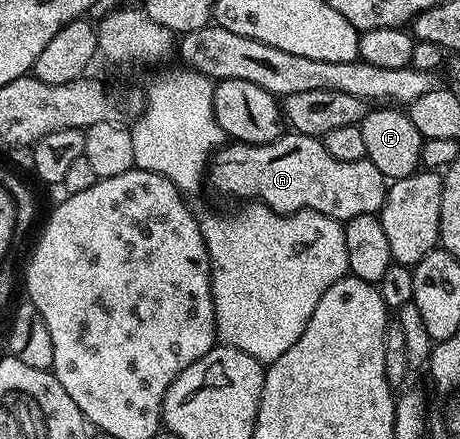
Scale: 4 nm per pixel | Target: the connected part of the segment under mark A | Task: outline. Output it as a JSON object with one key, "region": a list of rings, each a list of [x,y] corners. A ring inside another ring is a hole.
{"region":[[[283,133],[280,138],[271,143],[236,143],[227,142],[214,152],[208,164],[208,183],[215,187],[222,195],[243,195],[246,201],[261,201],[266,206],[271,207],[278,215],[291,215],[297,211],[315,211],[316,213],[324,213],[330,215],[333,219],[345,221],[352,217],[360,217],[361,215],[378,215],[381,212],[384,201],[386,200],[386,189],[388,180],[380,173],[380,169],[376,169],[376,165],[372,165],[370,159],[361,159],[360,161],[336,161],[336,157],[332,157],[332,153],[328,153],[328,149],[324,149],[321,138],[312,135],[299,135],[297,133]]]}

